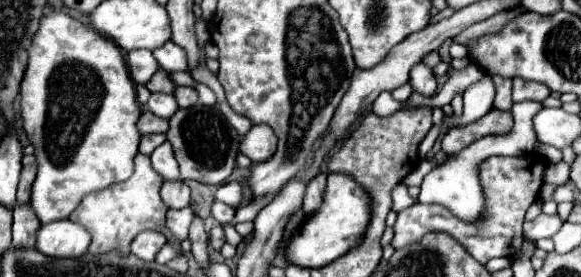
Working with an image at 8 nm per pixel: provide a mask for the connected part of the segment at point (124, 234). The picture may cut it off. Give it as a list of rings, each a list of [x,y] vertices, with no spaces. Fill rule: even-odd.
[[[137,153],[135,155],[135,173],[121,183],[115,183],[111,187],[105,187],[101,191],[95,191],[95,195],[87,195],[81,205],[73,211],[69,219],[75,223],[81,223],[93,243],[89,251],[93,255],[99,255],[101,251],[117,251],[121,255],[129,255],[129,243],[133,237],[141,231],[161,231],[165,225],[165,213],[167,207],[159,197],[159,189],[163,185],[163,179],[153,171],[149,155]]]

